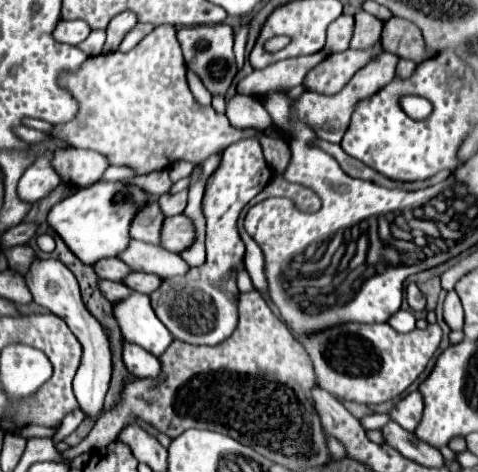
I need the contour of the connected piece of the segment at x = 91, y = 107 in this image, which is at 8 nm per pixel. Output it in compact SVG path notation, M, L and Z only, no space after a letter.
M171 25L155 27L131 51L127 53L113 51L109 55L87 57L85 63L75 73L63 73L63 77L59 77L59 85L71 93L71 97L79 105L79 111L69 123L55 125L49 135L53 139L65 141L71 147L99 151L101 155L107 157L109 165L129 167L135 175L161 171L161 169L171 167L177 161L189 161L193 165L199 165L209 155L225 151L231 143L255 137L261 141L267 163L277 173L281 173L287 167L289 157L291 157L289 145L283 139L273 139L259 129L237 129L229 123L227 115L217 113L211 105L203 107L193 99L187 79L185 79L185 59L181 55L181 47L175 35L177 31Z

